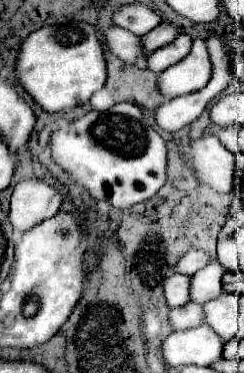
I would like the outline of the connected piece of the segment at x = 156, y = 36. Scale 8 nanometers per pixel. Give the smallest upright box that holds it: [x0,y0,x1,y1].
[143,20,179,54]

